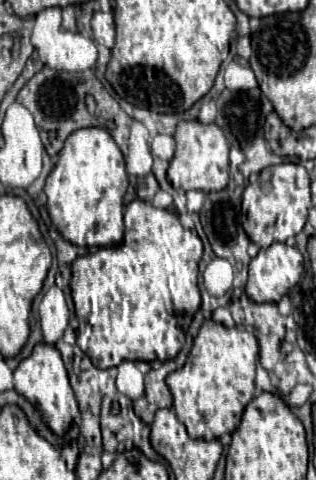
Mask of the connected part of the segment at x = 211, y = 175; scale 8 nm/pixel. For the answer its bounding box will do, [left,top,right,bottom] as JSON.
[168,120,228,194]

